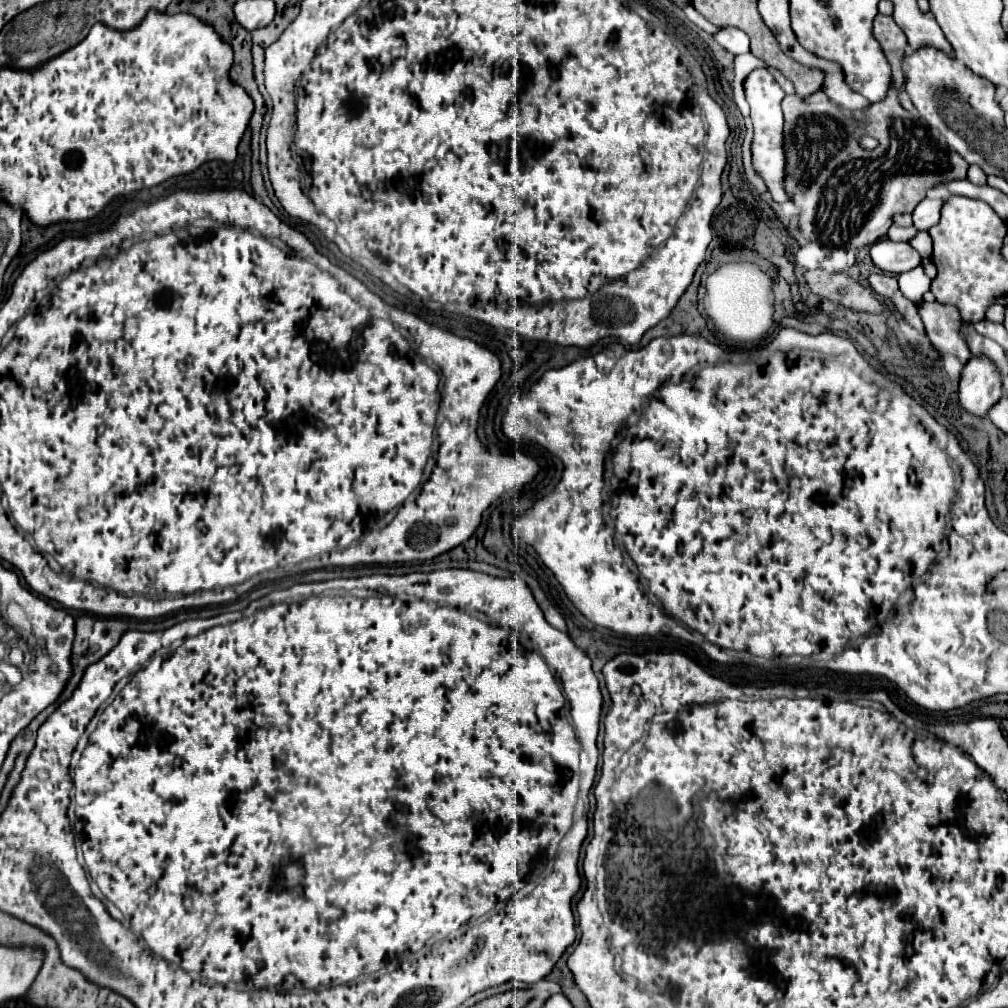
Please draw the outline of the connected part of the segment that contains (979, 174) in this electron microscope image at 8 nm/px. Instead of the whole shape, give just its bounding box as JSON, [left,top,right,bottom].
[967,165,987,185]

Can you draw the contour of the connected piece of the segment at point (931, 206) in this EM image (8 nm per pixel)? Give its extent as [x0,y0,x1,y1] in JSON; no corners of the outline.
[912,198,944,230]

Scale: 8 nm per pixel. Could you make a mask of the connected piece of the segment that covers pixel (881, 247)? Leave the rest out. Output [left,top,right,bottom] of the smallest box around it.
[870,238,920,274]

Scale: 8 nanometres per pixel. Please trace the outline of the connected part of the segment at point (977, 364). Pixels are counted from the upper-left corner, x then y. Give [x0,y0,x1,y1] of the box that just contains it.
[960,356,1002,416]

